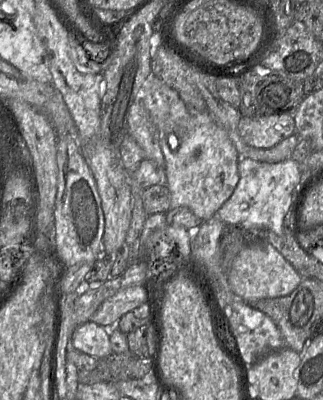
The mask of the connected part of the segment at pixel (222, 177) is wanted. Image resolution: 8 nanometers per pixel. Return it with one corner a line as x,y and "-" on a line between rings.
206,111
191,113
193,128
187,136
180,140
175,134
160,134
160,147
165,160
165,179
171,195
171,208
188,208
203,222
217,215
218,210
231,197
238,185
240,155
227,132
214,122

